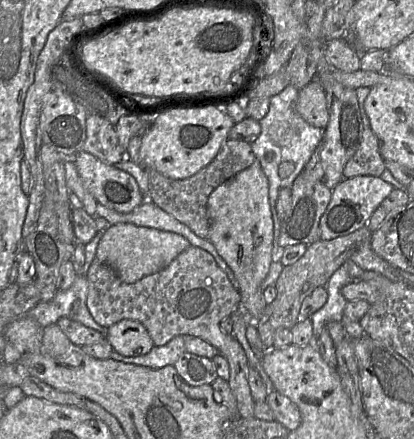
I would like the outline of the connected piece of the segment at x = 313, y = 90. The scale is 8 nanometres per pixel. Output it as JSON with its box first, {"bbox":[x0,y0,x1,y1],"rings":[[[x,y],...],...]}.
{"bbox":[296,78,330,129],"rings":[[[313,78],[304,88],[299,90],[296,111],[314,127],[325,129],[328,125],[330,115],[325,92],[316,78]]]}

